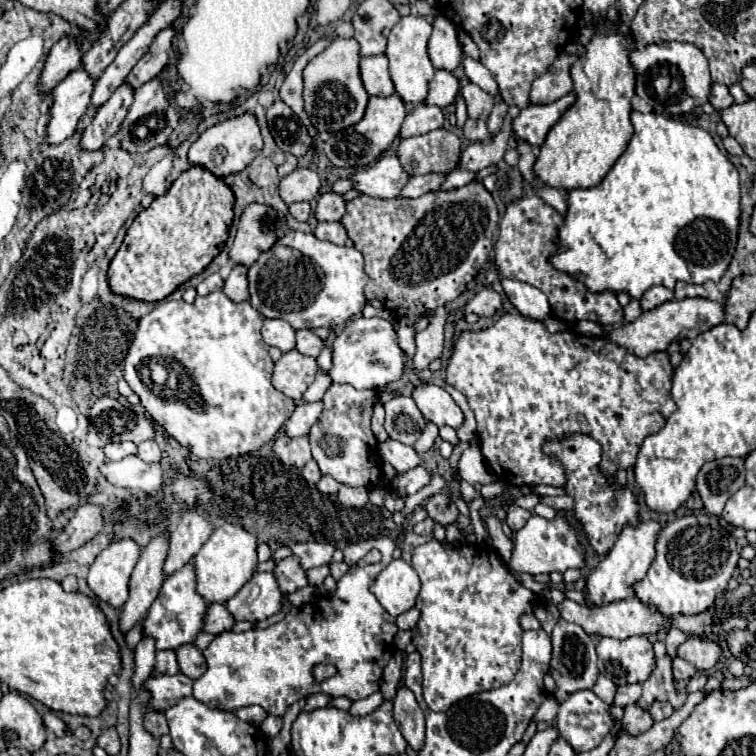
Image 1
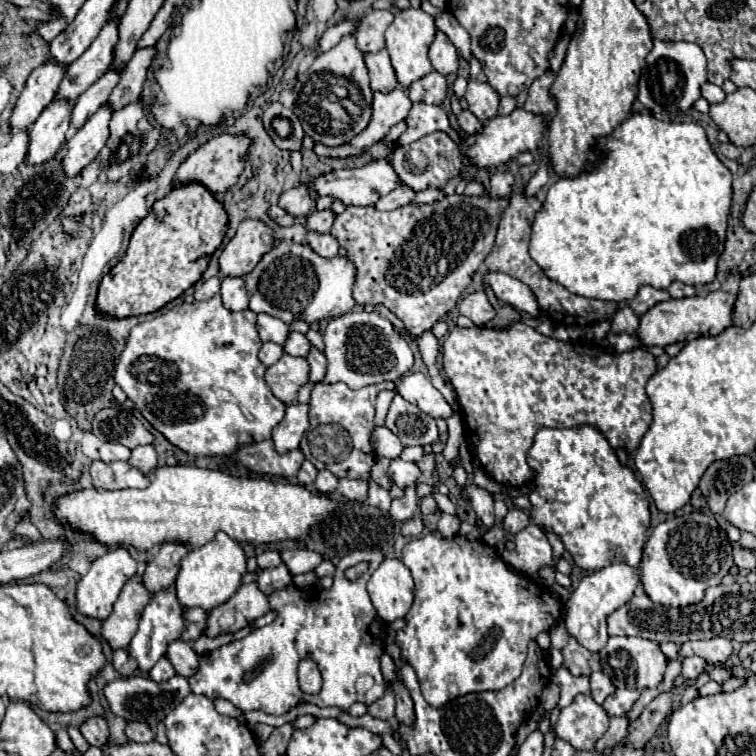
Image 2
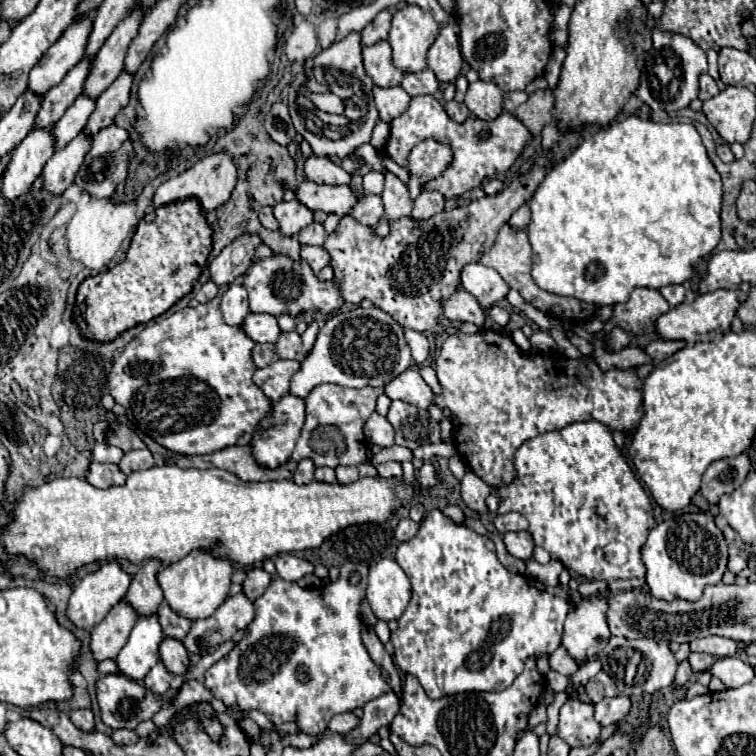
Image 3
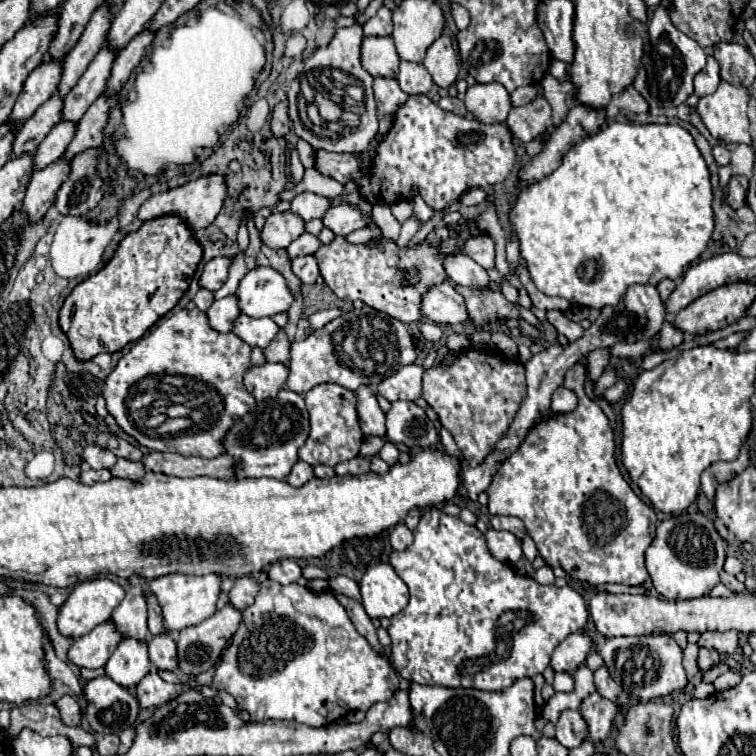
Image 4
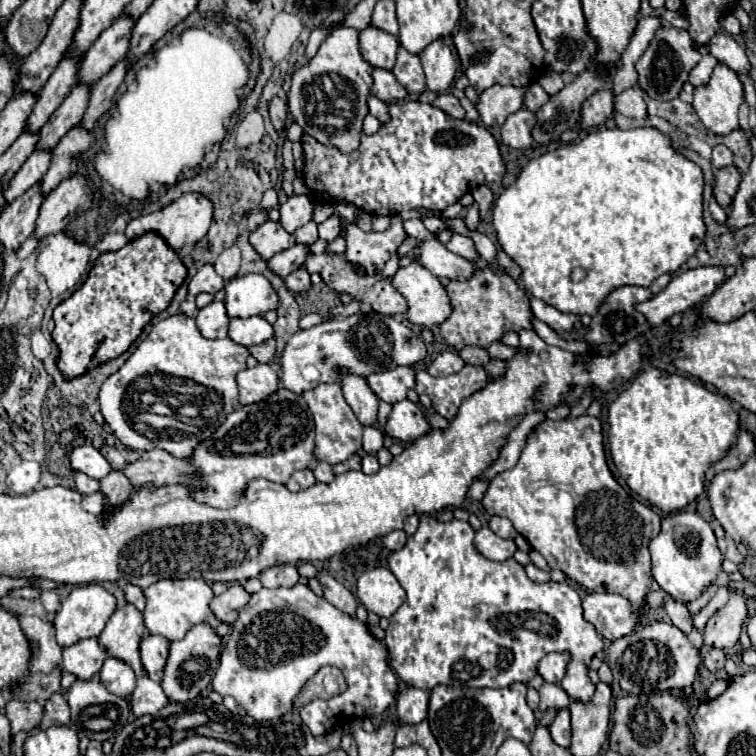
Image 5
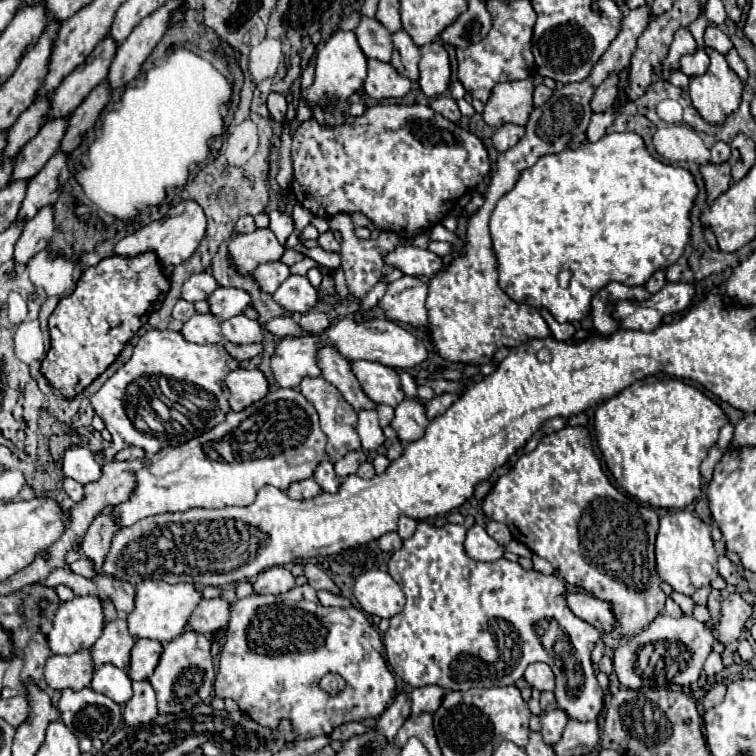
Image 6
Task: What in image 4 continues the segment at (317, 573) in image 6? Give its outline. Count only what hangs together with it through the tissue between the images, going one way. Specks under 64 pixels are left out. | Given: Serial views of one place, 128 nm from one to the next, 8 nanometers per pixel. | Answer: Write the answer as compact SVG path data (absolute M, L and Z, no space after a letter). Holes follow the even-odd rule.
M334 592L334 596L336 596L336 600L346 608L352 624L354 624L356 630L372 644L372 648L374 648L376 652L384 652L384 648L380 646L380 642L378 642L378 638L376 638L376 628L374 628L372 620L368 618L364 606L362 606L358 600L352 600L352 598L348 598L346 594L340 594L340 592Z

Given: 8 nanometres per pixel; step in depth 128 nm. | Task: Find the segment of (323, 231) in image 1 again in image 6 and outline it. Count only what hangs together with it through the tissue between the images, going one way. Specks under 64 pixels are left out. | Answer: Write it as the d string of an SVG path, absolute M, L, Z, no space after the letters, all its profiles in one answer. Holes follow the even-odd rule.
M290 276L276 292L274 300L286 310L304 314L318 302L318 290L310 284L306 276Z

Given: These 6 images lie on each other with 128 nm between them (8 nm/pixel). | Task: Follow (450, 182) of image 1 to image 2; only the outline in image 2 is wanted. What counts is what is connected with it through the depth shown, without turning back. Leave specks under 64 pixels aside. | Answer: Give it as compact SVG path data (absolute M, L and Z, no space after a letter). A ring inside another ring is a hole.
M428 188L424 192L418 192L414 198L412 198L412 204L432 204L436 200L440 200L442 194L438 188Z

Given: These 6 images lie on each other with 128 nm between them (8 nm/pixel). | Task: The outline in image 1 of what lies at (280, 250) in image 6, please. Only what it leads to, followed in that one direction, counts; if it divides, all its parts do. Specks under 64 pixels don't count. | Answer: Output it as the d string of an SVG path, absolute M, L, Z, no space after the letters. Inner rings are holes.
M298 168L292 174L284 176L284 180L280 180L280 198L286 204L312 202L314 198L318 198L318 190L320 178L308 168Z

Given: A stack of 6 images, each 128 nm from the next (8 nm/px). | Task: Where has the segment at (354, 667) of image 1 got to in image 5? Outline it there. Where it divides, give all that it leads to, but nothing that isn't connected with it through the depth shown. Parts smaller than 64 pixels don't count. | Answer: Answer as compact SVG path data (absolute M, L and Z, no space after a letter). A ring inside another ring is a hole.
M296 584L292 588L262 588L250 596L248 604L238 614L238 620L232 624L230 636L226 638L226 646L220 654L220 666L212 678L212 688L220 696L232 696L256 722L268 722L284 716L284 712L290 712L292 700L322 666L336 666L346 676L348 690L330 700L312 700L300 708L300 718L310 728L312 736L322 736L332 728L348 724L352 720L382 716L394 704L398 678L386 664L386 658L388 652L384 644L370 634L364 622L340 612L326 598L316 596L308 586Z

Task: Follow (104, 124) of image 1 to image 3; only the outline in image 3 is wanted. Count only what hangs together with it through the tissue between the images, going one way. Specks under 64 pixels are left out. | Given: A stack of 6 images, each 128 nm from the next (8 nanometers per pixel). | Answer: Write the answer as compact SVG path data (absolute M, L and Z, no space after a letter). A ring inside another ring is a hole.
M78 134L60 152L56 152L42 168L42 174L40 174L42 176L42 190L46 190L54 196L62 194L72 184L80 164L84 162L90 142L92 140L84 140L84 136Z

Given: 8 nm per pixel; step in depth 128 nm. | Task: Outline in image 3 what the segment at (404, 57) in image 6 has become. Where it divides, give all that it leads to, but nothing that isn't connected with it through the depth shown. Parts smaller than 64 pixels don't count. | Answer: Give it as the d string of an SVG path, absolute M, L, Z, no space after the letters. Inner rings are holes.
M426 68L426 70L422 70L422 72L408 72L408 74L404 74L402 88L404 88L410 96L434 94L434 92L438 90L438 80L436 80L434 72Z

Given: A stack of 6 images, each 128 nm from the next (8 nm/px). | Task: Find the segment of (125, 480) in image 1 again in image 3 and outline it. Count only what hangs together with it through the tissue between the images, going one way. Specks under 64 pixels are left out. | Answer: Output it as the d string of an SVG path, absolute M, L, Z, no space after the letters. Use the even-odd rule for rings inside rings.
M90 462L90 470L88 470L86 480L96 488L110 488L114 484L124 484L126 474L122 474L116 464Z

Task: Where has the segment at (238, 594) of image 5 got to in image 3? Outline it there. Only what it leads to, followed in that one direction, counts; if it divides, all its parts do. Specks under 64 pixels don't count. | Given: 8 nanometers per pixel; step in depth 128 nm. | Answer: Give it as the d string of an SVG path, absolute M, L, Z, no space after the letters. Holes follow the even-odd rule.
M252 568L252 570L248 570L246 580L242 582L242 594L248 600L254 602L258 596L264 594L266 586L270 584L270 580L272 580L272 576L268 572L264 572L262 568Z

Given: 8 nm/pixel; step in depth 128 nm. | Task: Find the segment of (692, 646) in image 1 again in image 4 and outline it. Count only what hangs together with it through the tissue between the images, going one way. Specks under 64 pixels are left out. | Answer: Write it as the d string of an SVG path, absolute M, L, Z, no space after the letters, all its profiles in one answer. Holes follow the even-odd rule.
M728 630L728 632L702 632L702 636L698 640L698 646L714 648L722 656L730 656L738 648L738 632L736 630Z

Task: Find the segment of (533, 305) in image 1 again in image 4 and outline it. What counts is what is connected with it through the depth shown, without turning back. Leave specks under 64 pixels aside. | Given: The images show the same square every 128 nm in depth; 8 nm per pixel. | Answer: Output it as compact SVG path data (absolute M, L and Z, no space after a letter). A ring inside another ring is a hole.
M462 252L446 254L444 256L444 270L446 270L448 278L454 284L460 284L460 286L484 288L490 282L486 270L482 266L478 266L470 256L466 256Z

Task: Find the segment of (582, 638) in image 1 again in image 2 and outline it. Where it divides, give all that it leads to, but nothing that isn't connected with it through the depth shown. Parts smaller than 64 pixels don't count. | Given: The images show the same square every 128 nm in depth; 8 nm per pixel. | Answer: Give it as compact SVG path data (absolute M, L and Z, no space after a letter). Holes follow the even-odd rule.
M568 640L568 646L562 650L564 656L564 666L572 672L572 674L586 674L590 676L590 664L592 664L592 654L586 648L580 648L580 644L576 644L576 640Z

